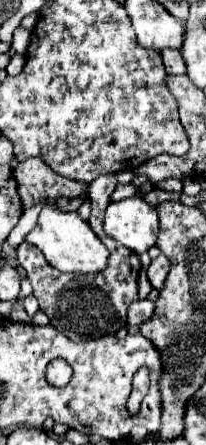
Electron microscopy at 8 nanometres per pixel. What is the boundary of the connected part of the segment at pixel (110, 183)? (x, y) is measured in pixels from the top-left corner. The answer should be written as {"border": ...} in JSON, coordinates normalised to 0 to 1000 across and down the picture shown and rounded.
{"border":[[[490,393],[422,425],[451,465],[432,506],[529,560],[529,591],[510,609],[442,613],[442,618],[306,618],[296,609],[267,609],[209,582],[209,573],[170,564],[170,555],[141,555],[131,546],[102,546],[83,555],[92,591],[131,609],[131,627],[160,640],[160,663],[180,667],[199,699],[248,717],[248,730],[345,766],[558,753],[587,735],[617,730],[626,676],[636,681],[675,676],[665,663],[665,618],[684,609],[675,578],[646,564],[617,564],[617,555],[597,555],[587,546],[558,546],[500,519],[500,483],[519,461],[539,456],[539,434],[558,429],[558,420],[568,420],[558,393]]]}

